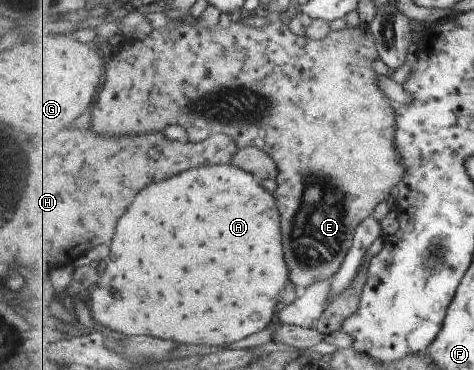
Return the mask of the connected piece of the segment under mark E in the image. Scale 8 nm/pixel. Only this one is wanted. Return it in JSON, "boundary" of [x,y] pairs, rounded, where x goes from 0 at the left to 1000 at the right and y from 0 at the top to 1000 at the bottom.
{"boundary":[[[574,54],[557,73],[536,73],[517,62],[485,59],[477,73],[454,65],[445,78],[401,65],[373,73],[342,73],[314,84],[306,100],[278,97],[245,127],[228,168],[224,224],[198,276],[194,349],[211,365],[300,365],[300,359],[342,357],[354,338],[380,338],[399,381],[424,384],[443,376],[447,365],[481,365],[494,376],[504,403],[523,392],[557,397],[586,449],[586,516],[578,522],[591,538],[591,559],[599,559],[599,646],[608,668],[608,711],[616,711],[616,759],[627,786],[650,781],[662,765],[700,757],[722,722],[728,695],[741,668],[747,668],[747,638],[755,608],[785,584],[793,559],[814,543],[827,522],[827,505],[840,503],[854,484],[861,457],[848,446],[844,414],[835,408],[835,289],[802,241],[797,214],[802,200],[789,186],[800,141],[793,127],[793,100],[781,73],[759,68],[749,78],[705,81],[688,103],[669,108],[624,95],[612,86],[608,68]]]}

